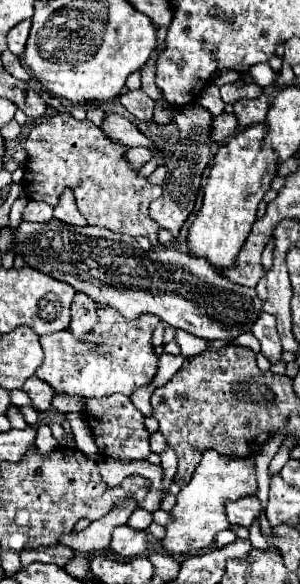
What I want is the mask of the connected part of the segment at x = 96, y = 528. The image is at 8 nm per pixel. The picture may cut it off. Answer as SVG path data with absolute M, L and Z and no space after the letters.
M130 501L124 503L124 507L114 507L110 513L106 513L102 519L98 521L92 521L84 531L80 531L78 535L76 533L70 533L68 537L64 535L62 537L62 545L68 545L72 547L74 551L80 551L80 553L100 553L104 549L108 549L110 545L110 537L112 537L112 531L114 527L118 525L124 525L130 517L130 513L136 509L138 505L132 505Z

